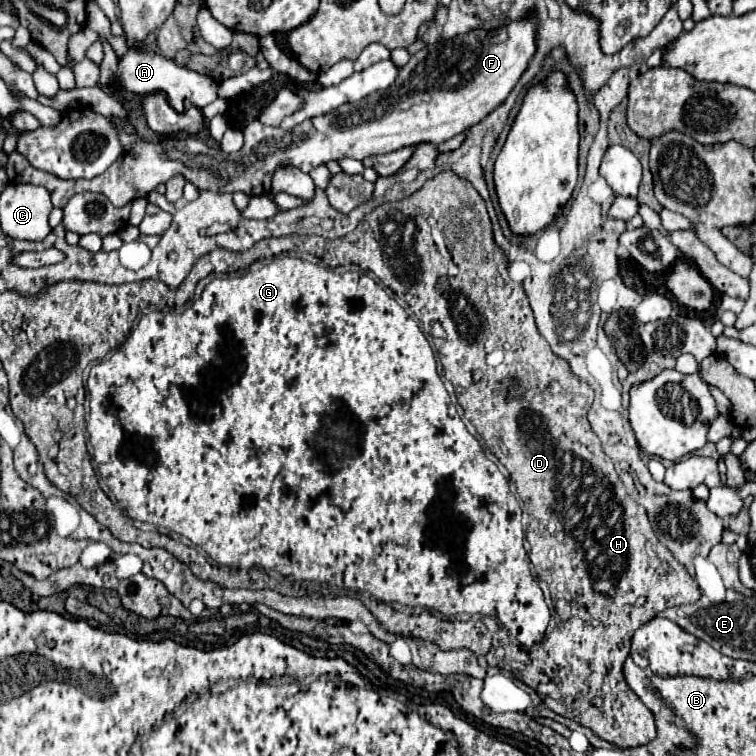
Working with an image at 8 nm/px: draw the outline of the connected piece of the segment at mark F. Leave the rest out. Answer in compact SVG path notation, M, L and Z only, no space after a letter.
M532 11L526 17L508 21L498 29L478 27L464 35L436 45L426 45L412 59L400 67L398 79L386 91L378 91L362 99L360 103L348 103L334 113L314 117L314 129L310 123L284 131L280 127L266 127L258 119L244 129L244 147L240 153L226 155L220 149L208 147L198 135L194 135L188 147L148 147L142 143L136 147L138 157L122 155L92 181L86 179L58 179L46 171L30 167L20 155L12 153L6 165L10 183L42 185L52 195L54 207L64 207L74 193L92 191L106 195L114 207L124 207L136 197L146 197L158 183L166 183L176 175L184 175L186 181L200 189L214 193L242 191L246 195L270 193L272 175L278 167L294 165L304 173L310 173L318 165L328 161L340 161L344 157L364 159L370 155L384 155L408 145L442 143L450 137L474 127L490 111L494 111L514 89L522 73L528 69L536 53L538 17Z

